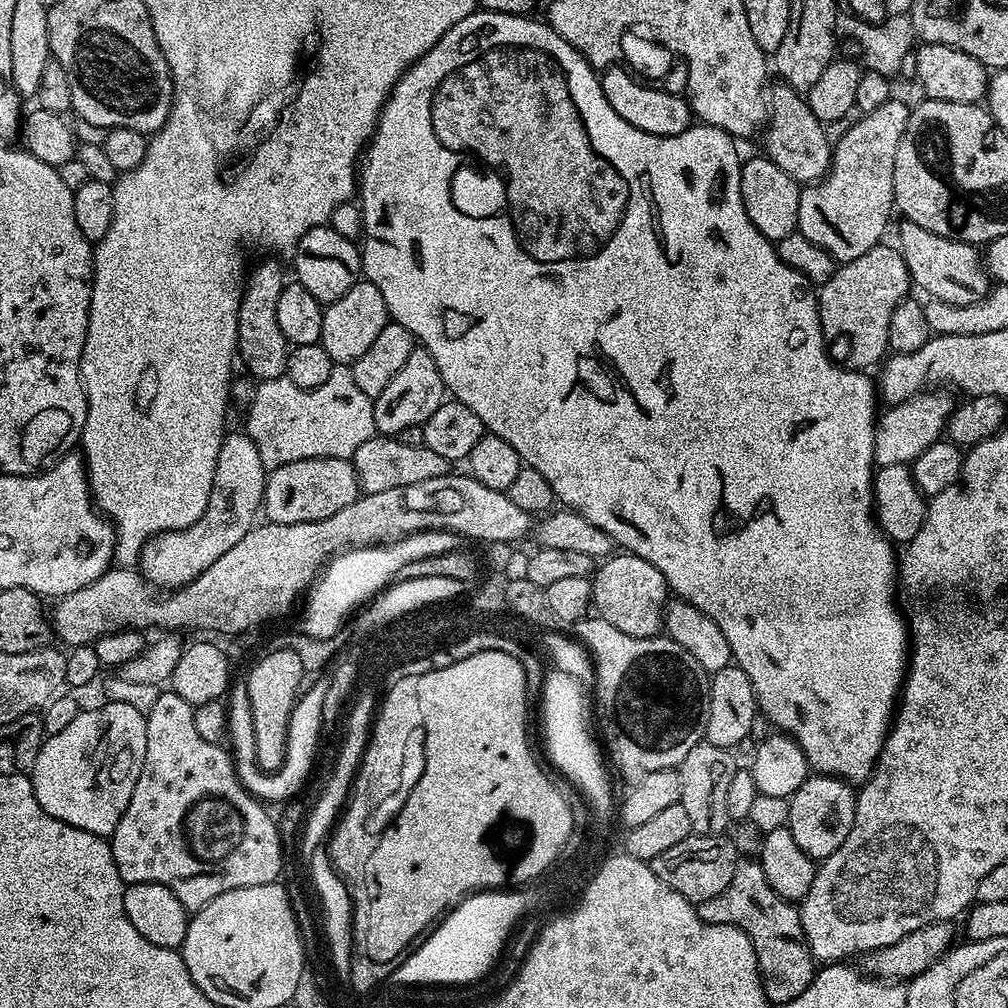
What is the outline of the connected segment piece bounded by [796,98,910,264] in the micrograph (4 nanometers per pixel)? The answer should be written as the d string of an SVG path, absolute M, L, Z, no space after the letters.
M891 98L887 102L878 106L872 112L863 113L857 124L852 124L840 136L840 141L835 141L832 149L832 161L827 170L827 175L821 177L816 183L809 183L807 187L800 193L800 201L798 202L798 222L797 229L803 236L810 238L810 242L814 242L814 246L822 246L822 250L826 250L840 264L850 262L854 258L862 258L862 254L866 254L866 250L870 250L875 244L881 243L885 239L884 231L888 228L888 219L894 216L894 154L898 154L898 142L902 138L902 134L906 130L906 122L908 121L909 105L904 105L897 98Z

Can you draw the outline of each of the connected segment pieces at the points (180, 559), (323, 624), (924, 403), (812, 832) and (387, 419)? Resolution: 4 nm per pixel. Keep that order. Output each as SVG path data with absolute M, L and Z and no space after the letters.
M229 431L218 450L214 486L210 490L204 516L189 528L163 532L145 542L138 561L144 579L153 586L175 590L214 566L214 562L218 562L230 546L238 546L238 542L242 542L242 538L246 538L248 531L257 523L264 506L265 479L266 469L262 458L258 458L258 446L254 446L247 431Z
M416 532L413 536L407 536L393 544L385 544L382 548L354 548L333 556L307 593L308 605L304 608L303 633L320 639L335 635L340 628L345 627L344 619L352 611L351 616L399 577L402 566L418 558L453 551L457 547L456 543L458 537L454 532Z
M925 390L911 396L906 402L897 404L887 409L888 413L881 415L876 421L876 437L874 438L874 458L879 466L894 466L895 464L911 465L912 461L926 450L934 441L945 435L948 420L952 417L954 407L953 393L948 390Z
M812 774L788 800L787 828L790 834L794 834L794 842L798 842L813 862L823 862L838 850L838 846L842 846L842 842L846 842L846 834L850 834L854 826L855 809L856 792L849 781L839 776Z
M417 346L402 366L402 370L398 370L398 375L387 384L386 390L382 390L382 394L378 394L378 398L372 402L376 431L382 436L396 437L400 430L408 426L423 425L430 418L430 414L434 414L434 410L438 410L438 406L444 404L445 399L446 389L442 382L442 374L438 374L438 366L434 366L434 358L430 358L426 349Z

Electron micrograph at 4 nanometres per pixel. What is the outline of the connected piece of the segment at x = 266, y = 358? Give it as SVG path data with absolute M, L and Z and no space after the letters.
M268 258L246 276L246 287L240 294L238 310L238 334L236 351L247 370L257 381L273 380L287 373L290 345L278 327L278 294L282 294L286 283L284 268L279 259Z

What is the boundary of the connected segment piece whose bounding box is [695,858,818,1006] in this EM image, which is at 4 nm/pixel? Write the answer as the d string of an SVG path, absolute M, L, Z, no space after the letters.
M741 859L736 865L734 878L730 878L730 886L726 886L722 894L714 894L714 898L706 898L706 902L695 905L695 910L702 922L729 924L747 934L758 958L762 986L769 1005L783 1006L798 998L798 994L802 994L802 990L806 990L816 977L818 961L812 957L812 951L804 941L799 907L791 900L782 899L770 882L766 882L759 859Z

